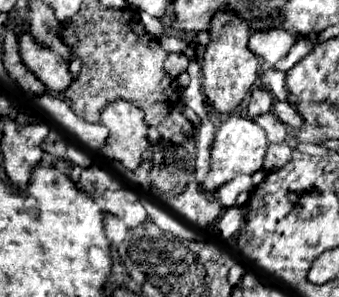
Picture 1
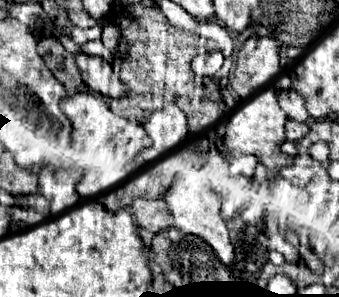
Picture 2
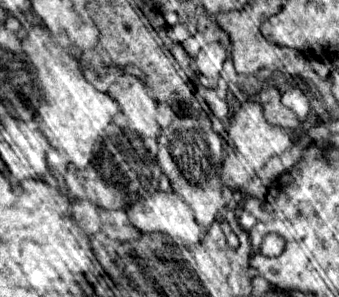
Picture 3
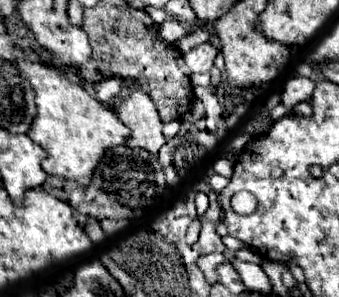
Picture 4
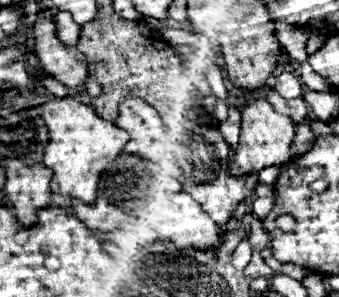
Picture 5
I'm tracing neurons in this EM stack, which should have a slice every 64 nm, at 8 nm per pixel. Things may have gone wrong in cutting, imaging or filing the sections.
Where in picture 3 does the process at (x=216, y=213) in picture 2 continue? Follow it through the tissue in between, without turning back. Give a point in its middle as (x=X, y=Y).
(x=165, y=215)

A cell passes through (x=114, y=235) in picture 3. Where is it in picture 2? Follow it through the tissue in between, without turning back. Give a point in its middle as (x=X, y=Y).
(x=153, y=214)

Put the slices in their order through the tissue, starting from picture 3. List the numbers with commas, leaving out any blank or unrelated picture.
3, 4, 5, 1, 2

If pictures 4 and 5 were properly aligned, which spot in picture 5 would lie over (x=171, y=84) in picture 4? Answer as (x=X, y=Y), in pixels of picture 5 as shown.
(x=169, y=86)

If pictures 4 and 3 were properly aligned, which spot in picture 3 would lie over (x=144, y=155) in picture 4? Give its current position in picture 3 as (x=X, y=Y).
(x=142, y=144)

